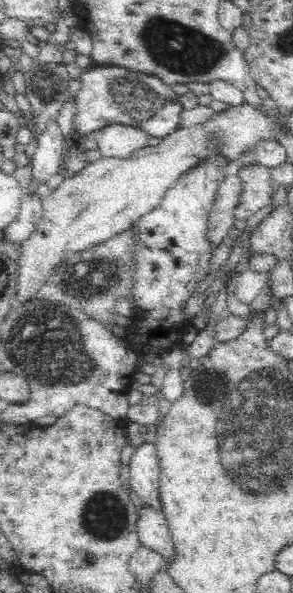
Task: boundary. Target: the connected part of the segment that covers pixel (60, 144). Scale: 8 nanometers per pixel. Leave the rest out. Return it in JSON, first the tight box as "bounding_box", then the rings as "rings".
{"bounding_box":[31,116,66,184],"rings":[[[56,116],[50,117],[46,128],[38,137],[37,148],[31,160],[32,173],[38,184],[46,184],[58,173],[66,149],[62,127],[56,121]]]}

